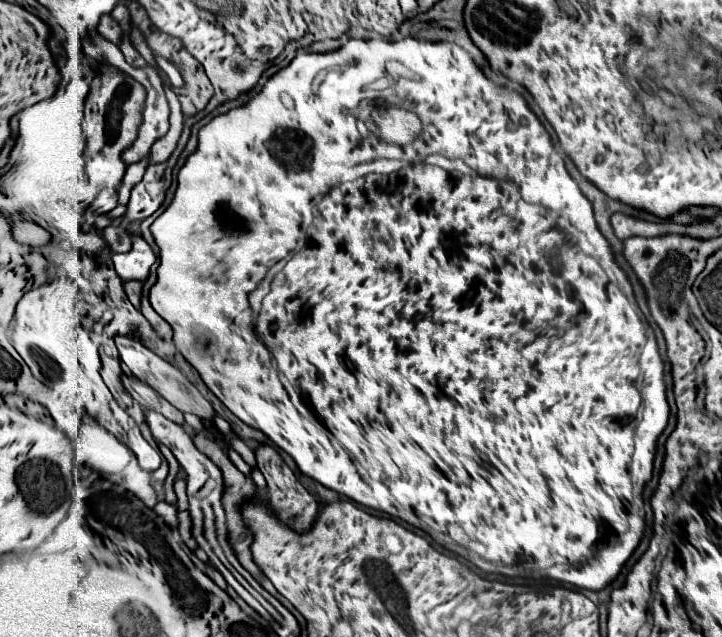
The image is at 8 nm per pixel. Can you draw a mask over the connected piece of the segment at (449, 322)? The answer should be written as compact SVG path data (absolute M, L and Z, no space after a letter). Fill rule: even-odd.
M374 38L374 40L350 40L346 46L328 54L298 54L286 68L278 70L266 82L262 92L256 94L248 104L216 116L200 130L196 152L188 156L186 164L178 172L176 196L172 204L164 210L164 214L160 214L152 222L150 232L156 240L156 246L160 248L158 280L150 290L152 308L172 326L174 330L172 342L176 344L180 354L196 368L196 372L200 374L202 382L210 388L210 392L246 426L260 430L278 448L290 454L304 476L320 482L322 486L342 496L348 496L356 504L362 504L378 512L386 512L392 518L400 518L428 532L442 548L467 559L486 574L502 574L508 578L518 578L518 576L533 579L551 578L594 592L604 590L610 582L616 580L624 562L632 556L632 552L638 548L643 538L644 500L639 499L643 499L644 484L652 478L654 472L652 462L656 454L656 442L664 432L664 428L668 426L670 406L666 402L664 360L658 352L654 330L638 306L628 274L614 260L612 246L598 230L590 200L580 192L578 184L568 174L564 160L560 158L560 154L556 154L544 124L530 110L528 102L520 92L508 90L506 86L500 86L490 78L486 78L482 68L470 58L468 52L464 52L464 48L460 48L454 42L430 42L430 40L416 40L416 38L404 38L402 42L388 42L382 38ZM392 62L400 62L406 72L396 76L388 74L388 66ZM380 78L392 80L388 88L378 90L372 86ZM284 94L290 96L292 100L290 108L282 102ZM388 98L400 98L400 102L412 102L413 111L422 122L423 133L407 146L399 148L398 145L388 144L375 137L379 135L379 131L375 129L377 126L371 114L368 114L364 120L370 130L367 138L362 138L356 128L360 104L364 100L388 100ZM318 120L324 120L326 130L306 130L306 128L314 128ZM404 156L412 156L412 162L406 161L406 164L410 165L407 171L411 171L411 175L406 174L406 168L398 172L387 170L386 160L392 158L402 160ZM359 168L367 169L366 173L379 174L361 175ZM346 180L356 180L356 182L344 182ZM266 218L278 218L272 222L270 230L266 230ZM346 220L350 222L350 232L342 232L346 230L344 228ZM292 254L294 256L288 260L282 271L274 276L270 284L270 294L262 300L262 308L254 330L248 294L256 288L258 280L264 278L270 266L274 266L286 255ZM196 336L208 336L210 340L216 342L210 348L202 350L194 346ZM268 350L270 350L270 360L272 356L276 359L279 370L292 380L292 384L296 384L300 394L307 395L308 390L305 390L305 387L308 388L309 384L310 386L318 384L316 392L312 390L312 405L306 396L302 398L305 407L294 408L294 404L288 398L288 392L278 380L278 372L268 362Z

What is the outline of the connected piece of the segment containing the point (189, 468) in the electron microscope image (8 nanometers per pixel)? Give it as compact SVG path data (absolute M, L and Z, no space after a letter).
M146 412L146 422L150 426L152 436L158 442L166 444L184 468L190 496L194 496L194 492L198 492L208 478L220 482L220 468L216 468L216 464L212 464L212 460L208 460L208 456L204 456L192 444L190 434L182 426L160 416L158 412Z

